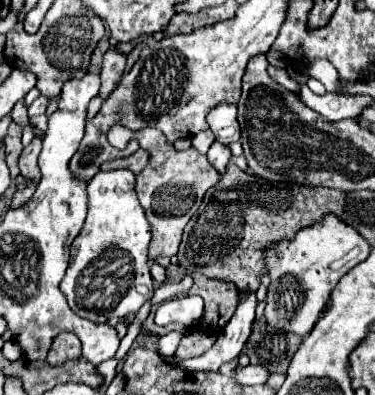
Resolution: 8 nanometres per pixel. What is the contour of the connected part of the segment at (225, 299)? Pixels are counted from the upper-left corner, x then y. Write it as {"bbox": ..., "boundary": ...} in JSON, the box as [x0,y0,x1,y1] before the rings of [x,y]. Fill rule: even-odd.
{"bbox":[191,272,239,332],"boundary":[[[197,272],[193,276],[195,276],[195,284],[191,286],[193,290],[191,294],[199,294],[205,300],[205,316],[201,320],[201,326],[211,332],[223,330],[223,326],[229,322],[229,318],[237,308],[239,292],[235,284],[207,278]]]}

